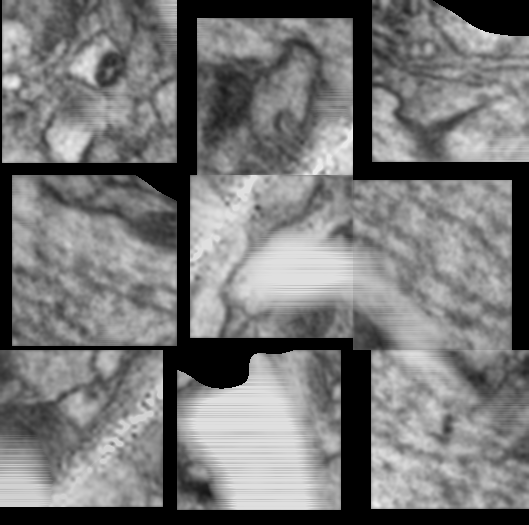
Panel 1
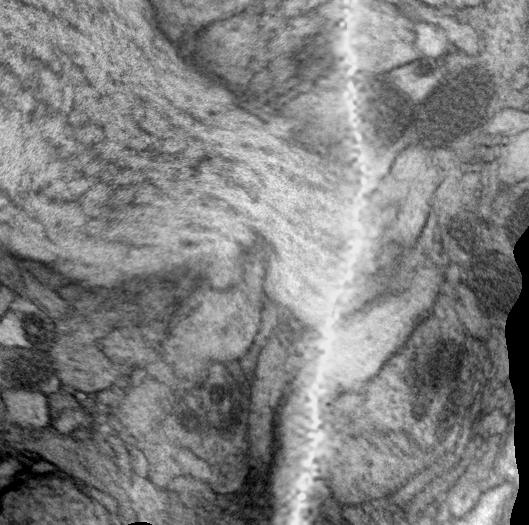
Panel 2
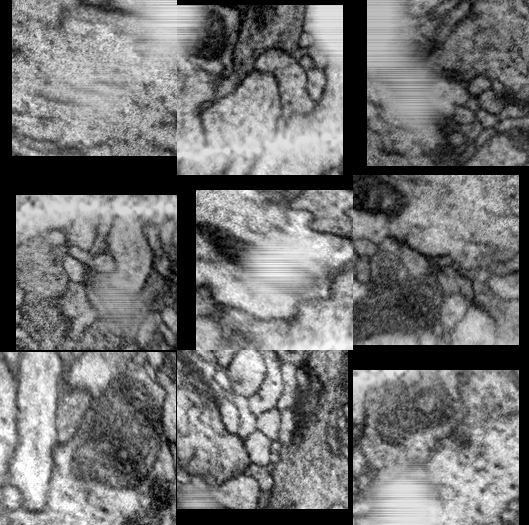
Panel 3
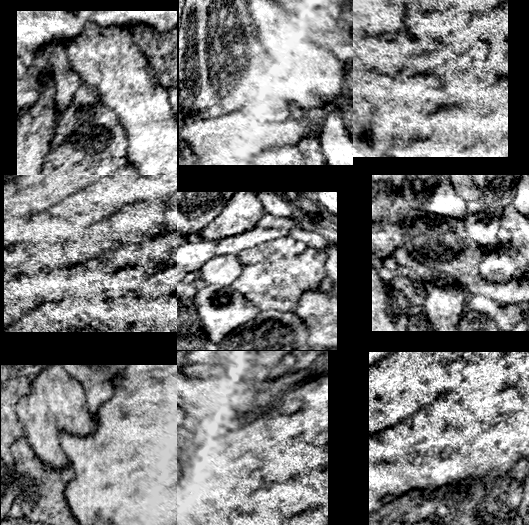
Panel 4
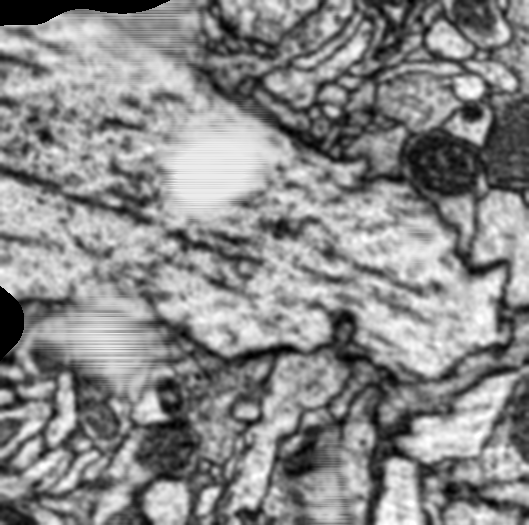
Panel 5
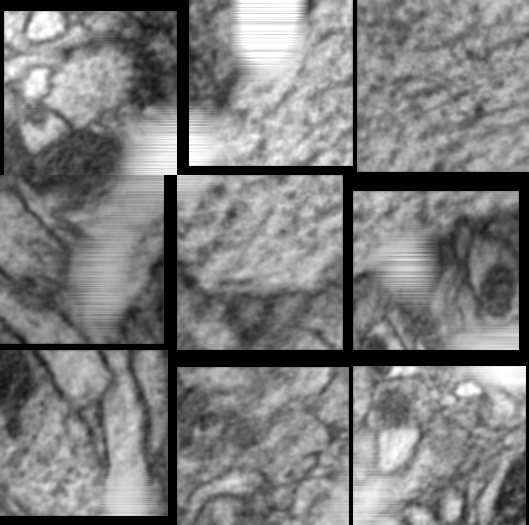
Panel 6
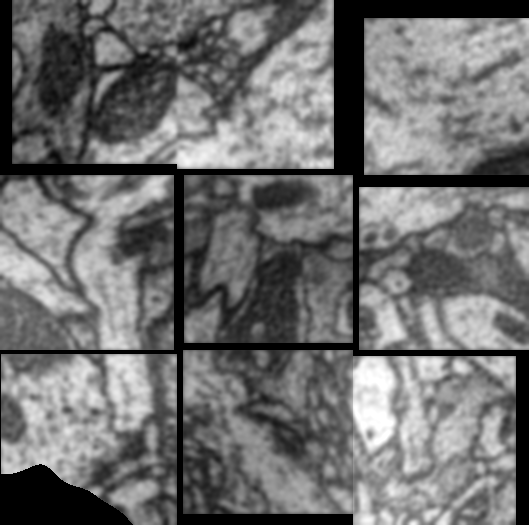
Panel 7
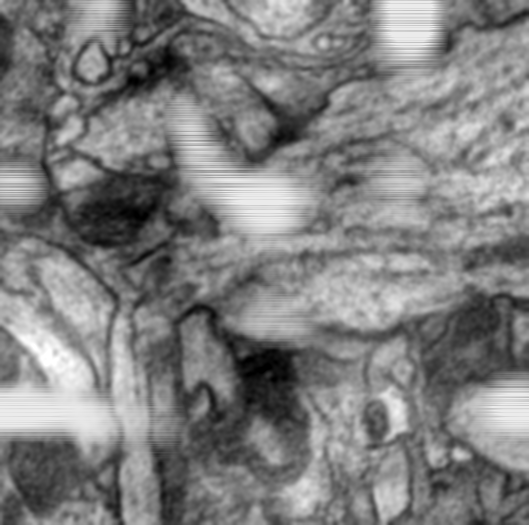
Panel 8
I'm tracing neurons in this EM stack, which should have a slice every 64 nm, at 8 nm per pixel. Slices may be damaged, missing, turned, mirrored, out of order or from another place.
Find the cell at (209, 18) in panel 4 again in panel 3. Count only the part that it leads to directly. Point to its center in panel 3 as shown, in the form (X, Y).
(114, 499)

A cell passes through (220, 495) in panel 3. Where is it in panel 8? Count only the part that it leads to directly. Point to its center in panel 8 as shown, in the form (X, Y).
(72, 174)

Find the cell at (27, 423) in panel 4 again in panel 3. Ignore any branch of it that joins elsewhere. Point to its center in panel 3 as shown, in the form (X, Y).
(234, 124)

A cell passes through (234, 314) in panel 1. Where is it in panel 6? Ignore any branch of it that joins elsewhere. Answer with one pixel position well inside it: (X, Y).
(90, 415)

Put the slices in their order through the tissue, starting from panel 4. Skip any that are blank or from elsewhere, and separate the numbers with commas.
4, 5, 2, 6, 1, 8, 7, 3

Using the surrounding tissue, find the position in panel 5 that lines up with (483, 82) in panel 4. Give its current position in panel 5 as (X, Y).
(213, 274)

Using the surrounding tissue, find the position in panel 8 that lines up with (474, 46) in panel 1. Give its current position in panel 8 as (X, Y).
(275, 30)

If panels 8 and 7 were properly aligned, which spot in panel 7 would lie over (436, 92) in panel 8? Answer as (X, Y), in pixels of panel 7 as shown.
(447, 24)

